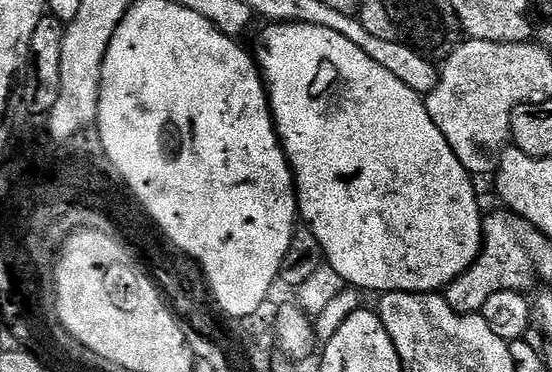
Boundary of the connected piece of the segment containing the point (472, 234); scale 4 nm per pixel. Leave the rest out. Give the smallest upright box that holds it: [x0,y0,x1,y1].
[256,22,484,294]

